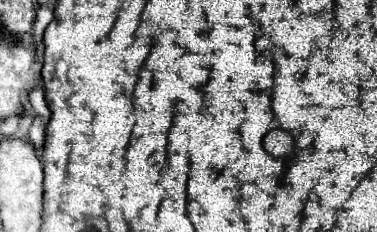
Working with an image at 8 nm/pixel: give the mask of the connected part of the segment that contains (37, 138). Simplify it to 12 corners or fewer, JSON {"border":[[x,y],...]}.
{"border":[[36,116],[30,126],[30,140],[38,152],[44,144],[42,118]]}

